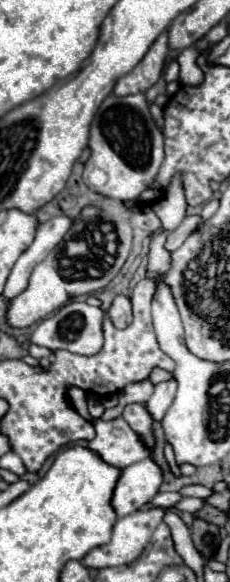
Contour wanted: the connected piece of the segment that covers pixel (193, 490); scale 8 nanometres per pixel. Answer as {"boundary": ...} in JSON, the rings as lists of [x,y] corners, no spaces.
{"boundary":[[[190,484],[190,486],[184,486],[180,490],[182,496],[198,496],[198,498],[208,498],[212,496],[212,490],[208,490],[206,486],[200,486],[200,484]]]}

